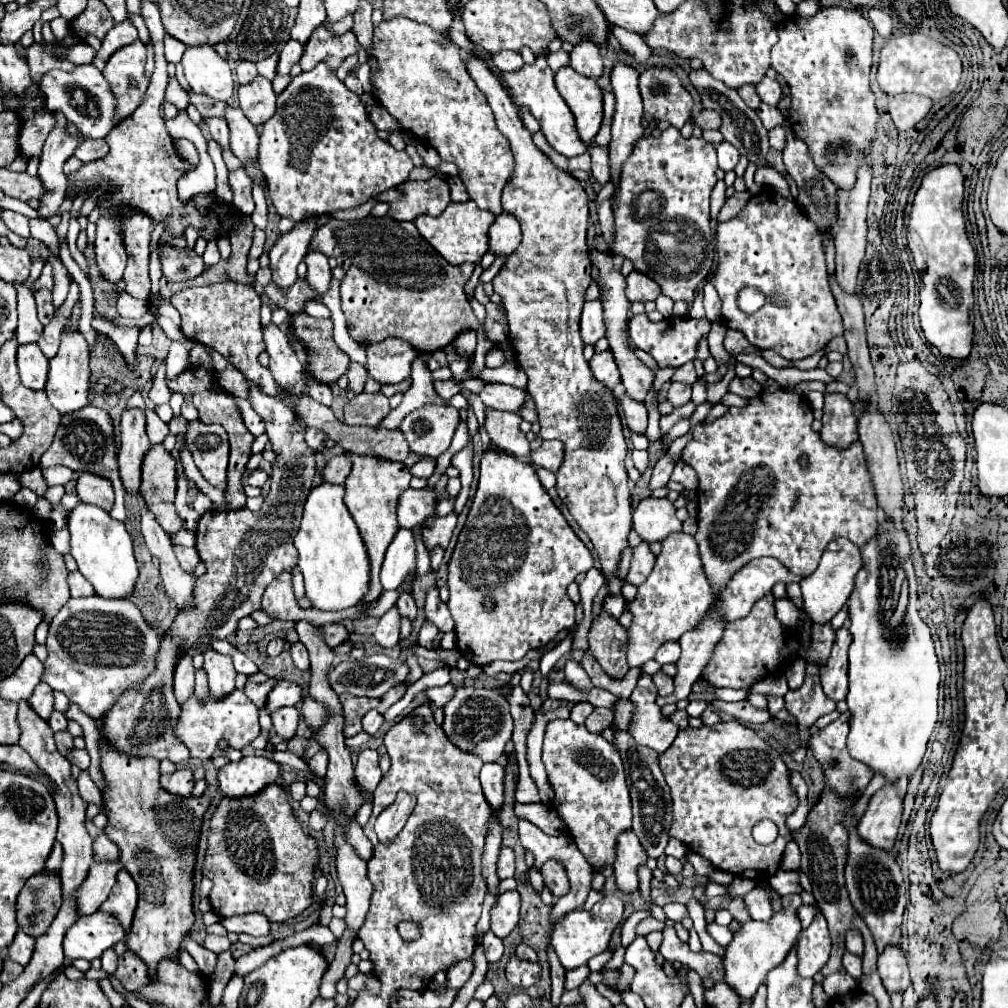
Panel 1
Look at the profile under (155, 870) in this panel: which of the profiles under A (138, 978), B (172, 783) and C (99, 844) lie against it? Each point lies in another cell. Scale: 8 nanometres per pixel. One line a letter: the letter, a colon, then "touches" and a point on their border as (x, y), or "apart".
A: touches (141, 959)
B: touches (169, 792)
C: touches (113, 842)

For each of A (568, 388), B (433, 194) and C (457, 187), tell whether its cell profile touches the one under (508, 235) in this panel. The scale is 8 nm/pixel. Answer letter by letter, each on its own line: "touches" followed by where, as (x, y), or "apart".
A: touches (519, 229)
B: apart
C: apart

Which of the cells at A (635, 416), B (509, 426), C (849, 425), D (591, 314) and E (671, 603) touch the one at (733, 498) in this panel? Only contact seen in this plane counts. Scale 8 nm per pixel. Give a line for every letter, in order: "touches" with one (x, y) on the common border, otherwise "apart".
A: apart
B: apart
C: touches (835, 446)
D: apart
E: touches (703, 570)

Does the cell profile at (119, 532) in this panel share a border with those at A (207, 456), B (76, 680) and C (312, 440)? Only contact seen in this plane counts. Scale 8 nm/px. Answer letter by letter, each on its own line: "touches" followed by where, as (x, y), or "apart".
A: apart
B: touches (111, 598)
C: apart

